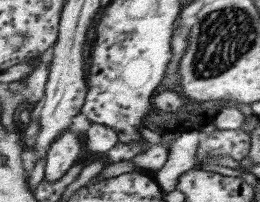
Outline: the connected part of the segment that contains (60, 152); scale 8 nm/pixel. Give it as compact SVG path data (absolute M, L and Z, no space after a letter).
M69 129L63 131L49 147L45 156L47 160L45 179L54 183L63 178L75 166L83 150L83 140L79 132Z

